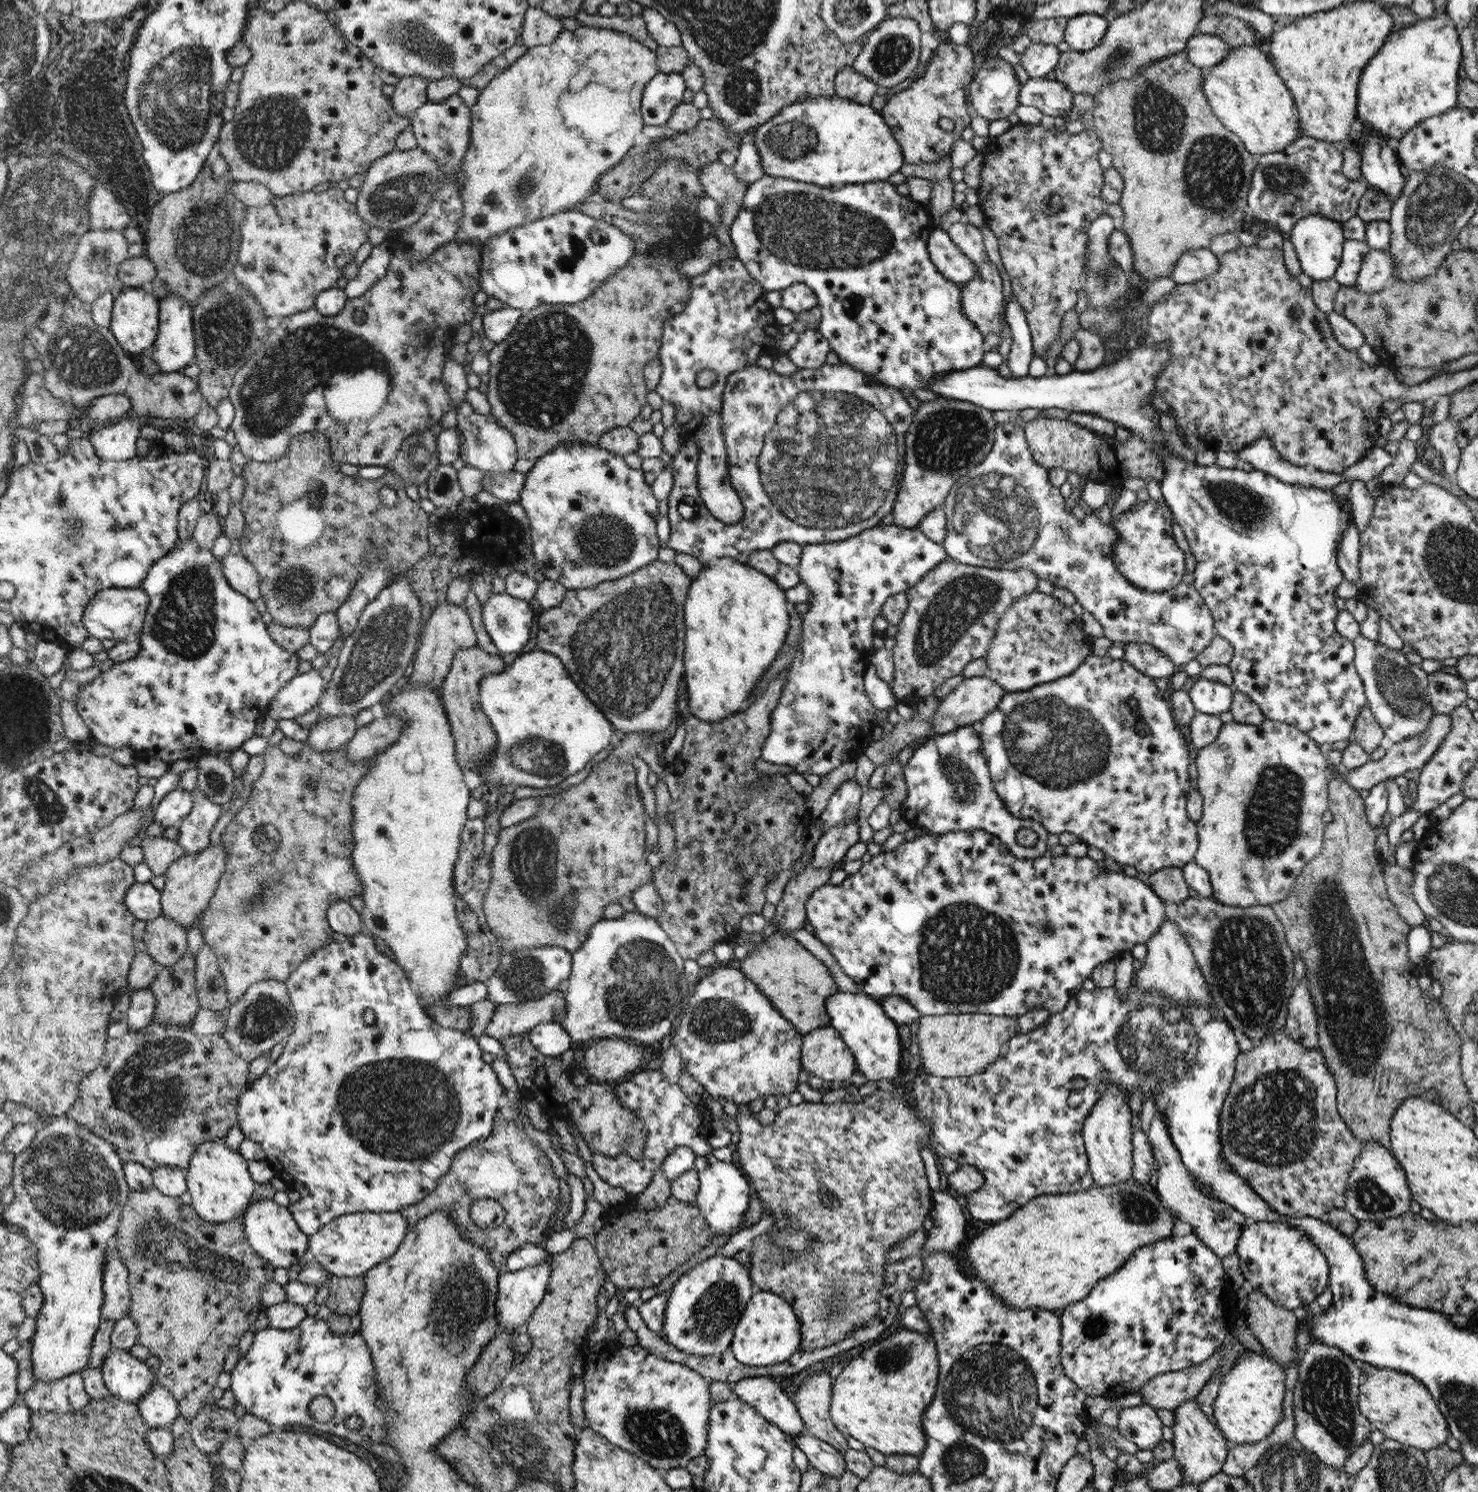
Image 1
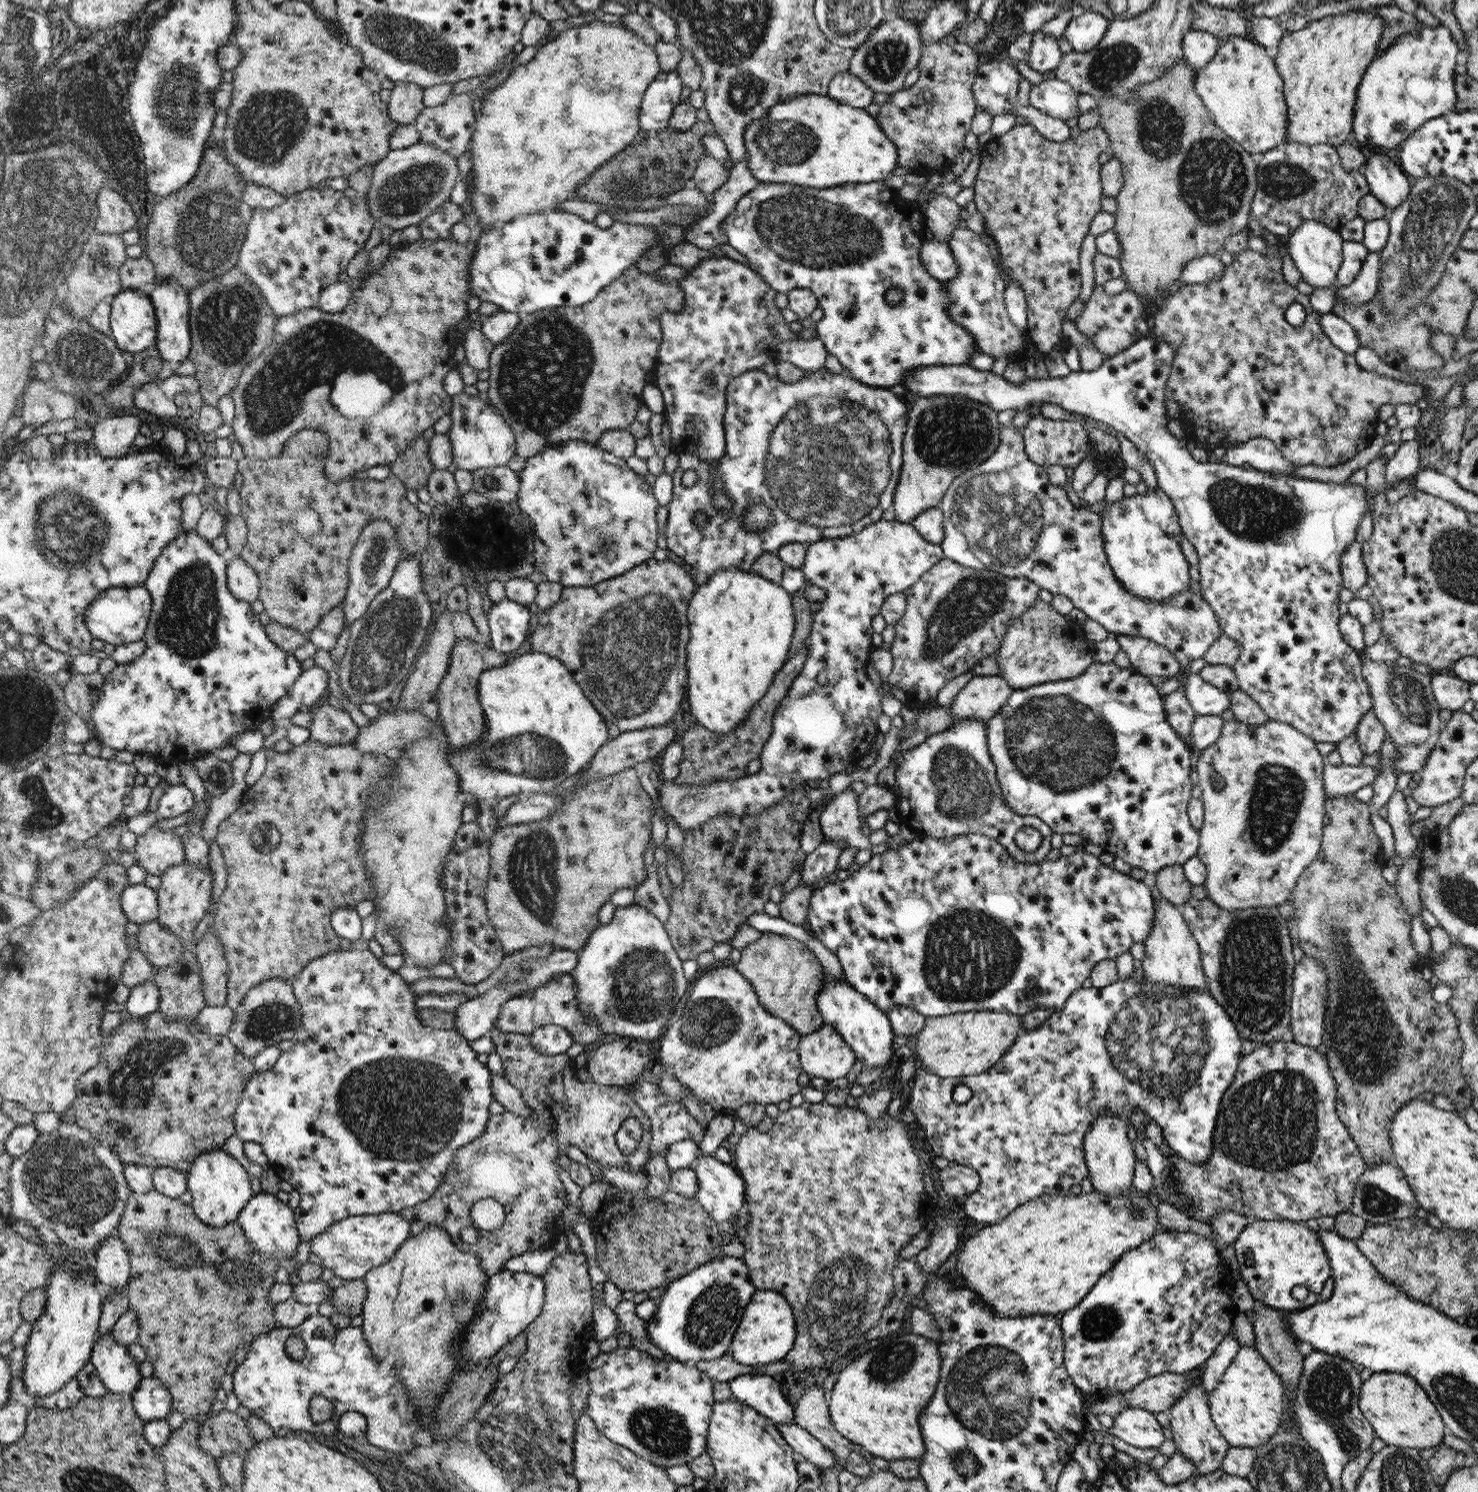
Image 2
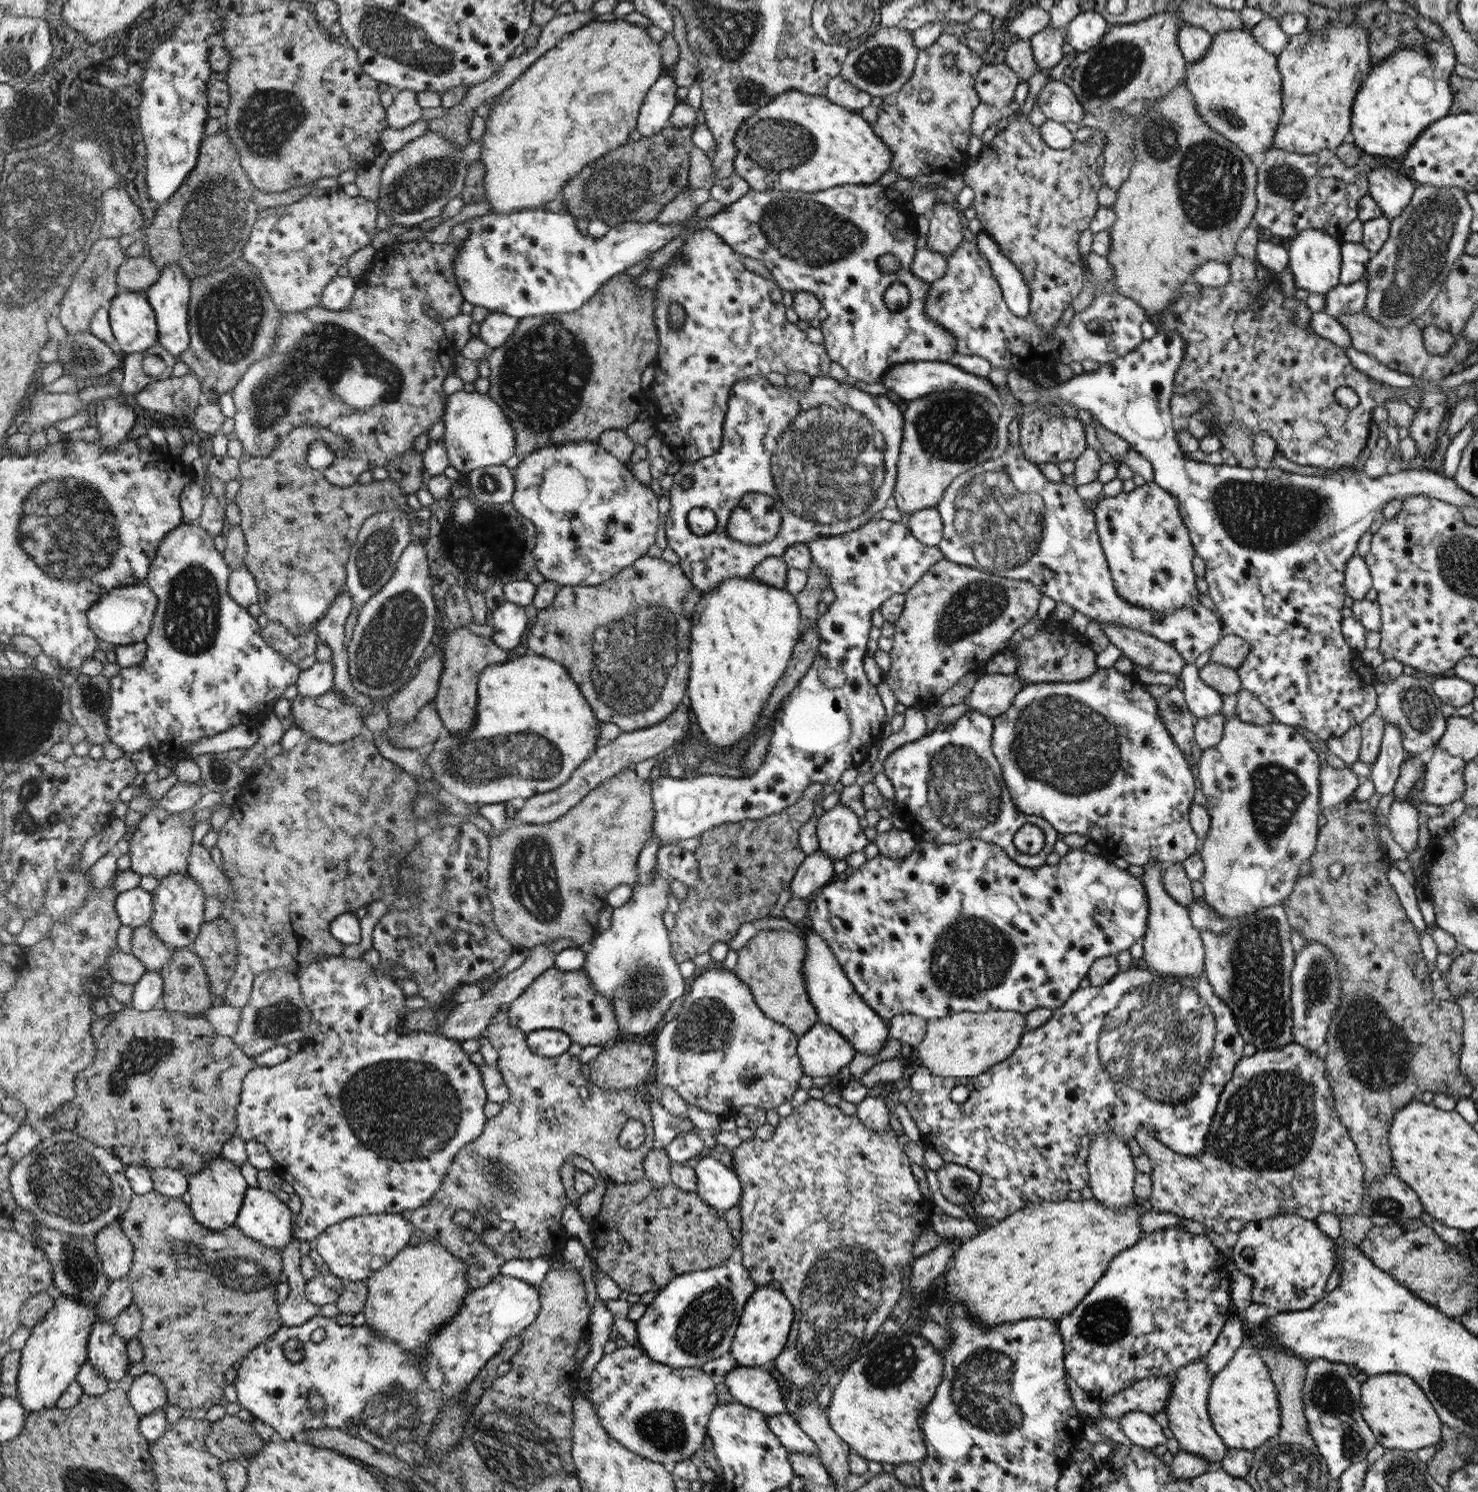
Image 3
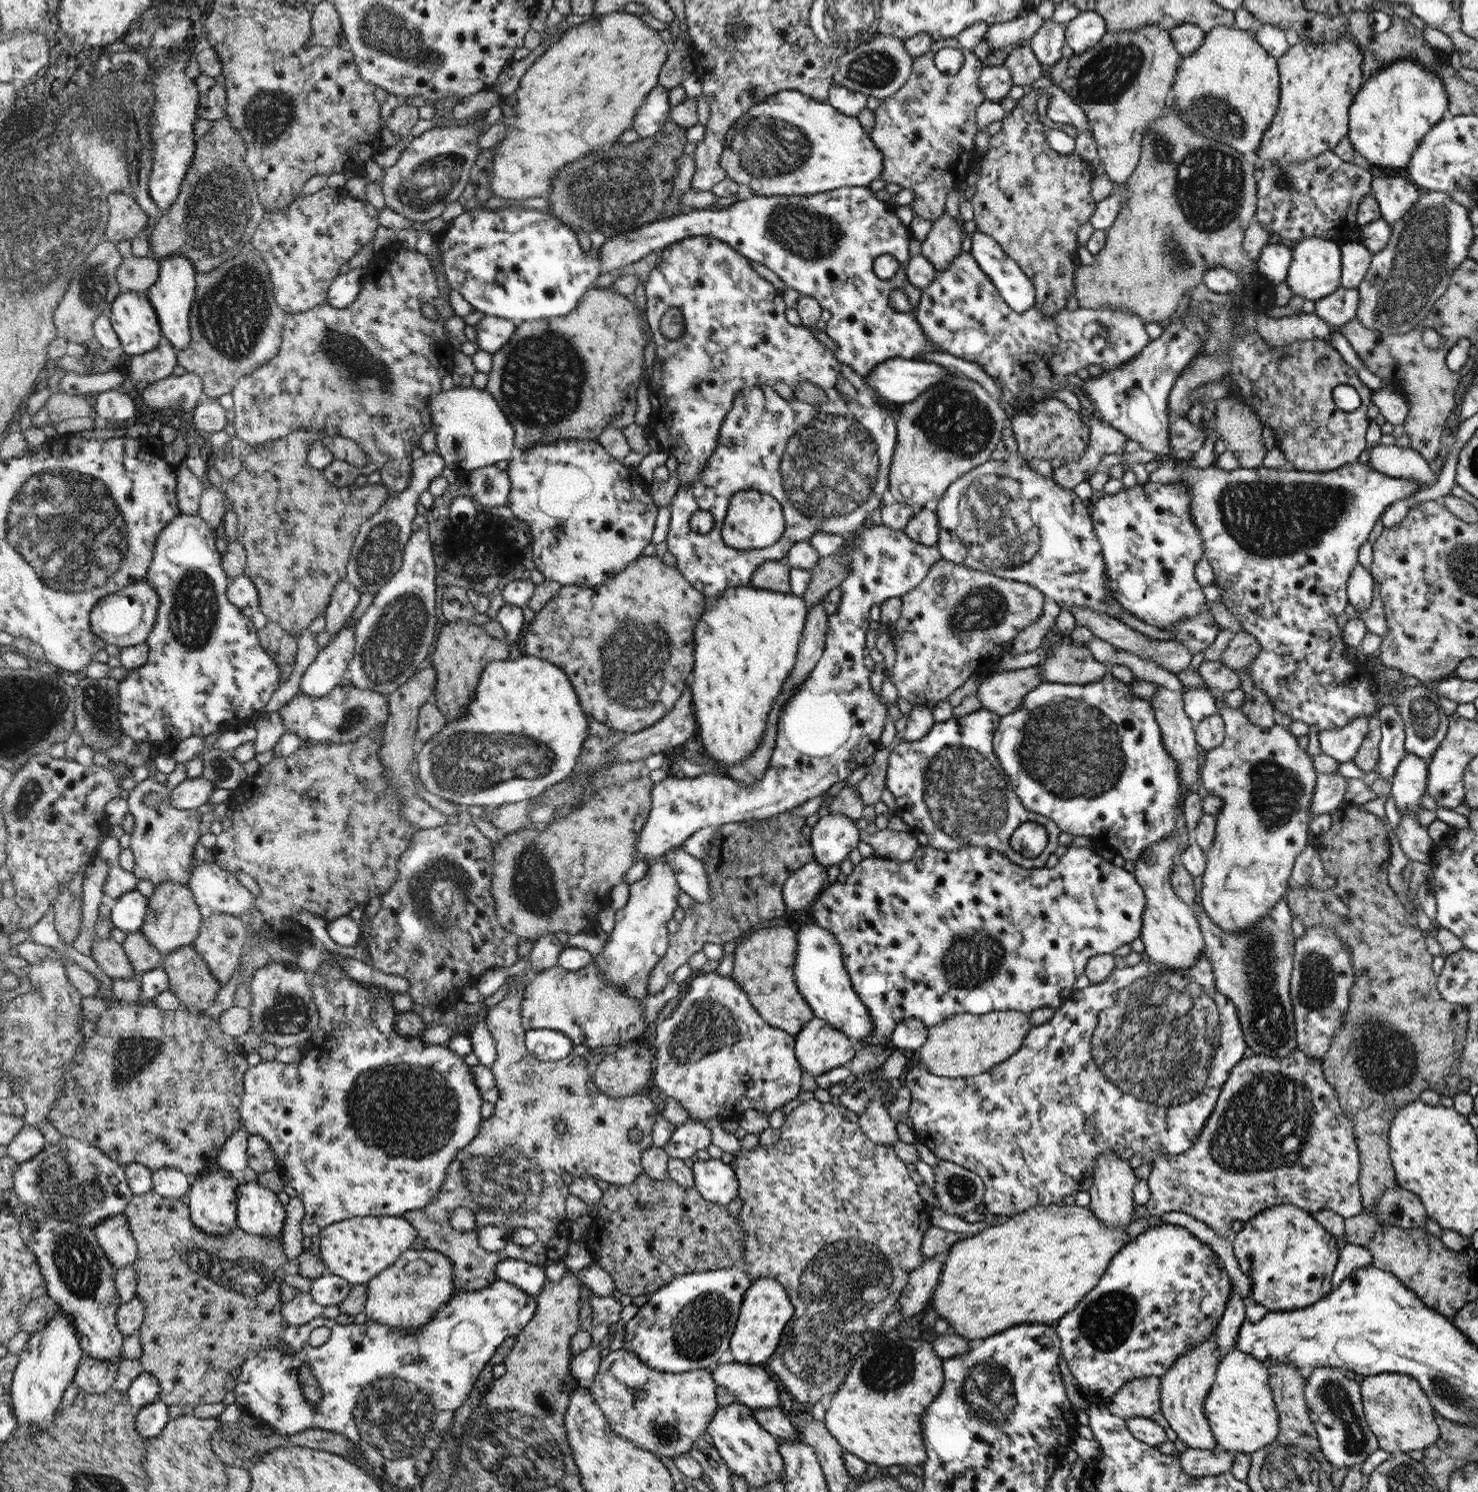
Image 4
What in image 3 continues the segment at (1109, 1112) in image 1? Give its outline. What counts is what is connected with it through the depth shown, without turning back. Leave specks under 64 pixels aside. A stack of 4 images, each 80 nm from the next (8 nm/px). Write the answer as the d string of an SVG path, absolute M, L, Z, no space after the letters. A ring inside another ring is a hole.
M1105 1130L1099 1132L1093 1139L1090 1155L1087 1160L1090 1169L1090 1183L1093 1198L1103 1203L1106 1208L1127 1208L1137 1202L1133 1191L1137 1173L1128 1145L1115 1132Z

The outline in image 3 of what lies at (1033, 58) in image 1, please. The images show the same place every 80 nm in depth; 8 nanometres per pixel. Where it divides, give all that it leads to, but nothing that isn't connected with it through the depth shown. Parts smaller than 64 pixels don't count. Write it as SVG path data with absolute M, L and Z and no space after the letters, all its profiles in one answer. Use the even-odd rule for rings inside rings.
M1045 25L1043 30L1034 34L1029 40L1034 62L1044 73L1050 72L1063 60L1064 40L1060 30Z

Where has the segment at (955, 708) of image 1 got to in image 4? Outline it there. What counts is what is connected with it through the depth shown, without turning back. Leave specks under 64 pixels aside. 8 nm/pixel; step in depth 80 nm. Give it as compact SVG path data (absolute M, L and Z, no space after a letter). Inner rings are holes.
M1038 665L993 672L983 678L976 696L984 709L1006 716L1012 714L1025 696L1042 682L1043 672Z

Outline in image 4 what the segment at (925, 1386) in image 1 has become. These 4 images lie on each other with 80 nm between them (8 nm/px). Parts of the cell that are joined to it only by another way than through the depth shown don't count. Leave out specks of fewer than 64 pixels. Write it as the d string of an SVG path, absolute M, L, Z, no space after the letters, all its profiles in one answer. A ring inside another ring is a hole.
M896 1340L878 1352L860 1356L852 1366L848 1384L835 1392L830 1408L825 1411L824 1424L845 1451L869 1465L922 1466L927 1450L920 1418L943 1390L946 1375L942 1361L934 1354L933 1345L922 1340L902 1340L902 1350L900 1340Z

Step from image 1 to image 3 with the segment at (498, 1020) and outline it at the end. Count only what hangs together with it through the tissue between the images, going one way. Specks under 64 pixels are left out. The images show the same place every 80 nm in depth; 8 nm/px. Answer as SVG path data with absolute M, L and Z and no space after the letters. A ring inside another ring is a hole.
M554 967L545 970L509 1004L508 1020L526 1034L542 1028L560 1029L582 1047L603 1046L623 1033L612 999L596 993L588 973L582 970L561 972Z

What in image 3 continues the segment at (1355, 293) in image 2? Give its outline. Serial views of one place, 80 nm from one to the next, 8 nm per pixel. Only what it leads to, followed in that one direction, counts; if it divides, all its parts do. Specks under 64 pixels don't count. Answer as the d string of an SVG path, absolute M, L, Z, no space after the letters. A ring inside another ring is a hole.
M1367 272L1355 284L1344 286L1339 284L1326 294L1324 312L1332 317L1345 312L1360 312L1365 308L1367 291Z

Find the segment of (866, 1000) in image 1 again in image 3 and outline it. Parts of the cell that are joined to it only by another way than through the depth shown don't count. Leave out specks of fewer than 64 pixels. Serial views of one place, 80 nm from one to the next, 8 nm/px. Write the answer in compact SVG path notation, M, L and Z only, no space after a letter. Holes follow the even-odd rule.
M814 929L804 935L807 950L803 962L806 993L812 1007L816 1009L819 1021L837 1029L851 1042L856 1053L878 1055L890 1038L888 1022L884 1021L884 1018L880 1017L858 992L855 992L854 986L850 984L850 978L847 977L827 940Z

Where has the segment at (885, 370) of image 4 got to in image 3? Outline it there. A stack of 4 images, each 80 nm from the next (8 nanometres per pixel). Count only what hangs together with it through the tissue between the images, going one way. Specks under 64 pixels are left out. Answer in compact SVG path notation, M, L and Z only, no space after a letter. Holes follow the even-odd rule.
M918 362L918 363L904 363L894 366L886 372L886 376L882 378L881 383L899 396L902 400L912 401L925 397L932 393L943 390L966 389L967 391L983 396L983 398L990 399L990 396L1000 396L996 387L992 385L988 378L976 377L972 373L964 371L960 367L956 367L947 362Z

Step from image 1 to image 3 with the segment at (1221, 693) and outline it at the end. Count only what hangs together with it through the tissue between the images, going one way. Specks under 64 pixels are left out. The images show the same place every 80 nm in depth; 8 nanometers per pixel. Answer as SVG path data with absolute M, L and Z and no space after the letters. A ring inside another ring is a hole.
M1195 662L1185 665L1179 680L1187 707L1196 718L1221 714L1223 695L1200 680Z

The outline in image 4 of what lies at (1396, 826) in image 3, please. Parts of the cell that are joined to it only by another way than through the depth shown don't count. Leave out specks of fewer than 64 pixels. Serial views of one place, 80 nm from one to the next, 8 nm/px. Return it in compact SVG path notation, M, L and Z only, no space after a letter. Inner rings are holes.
M1400 812L1402 821L1398 825L1396 836L1400 841L1400 846L1409 860L1425 862L1431 864L1431 854L1435 843L1426 828L1422 827L1413 814Z

